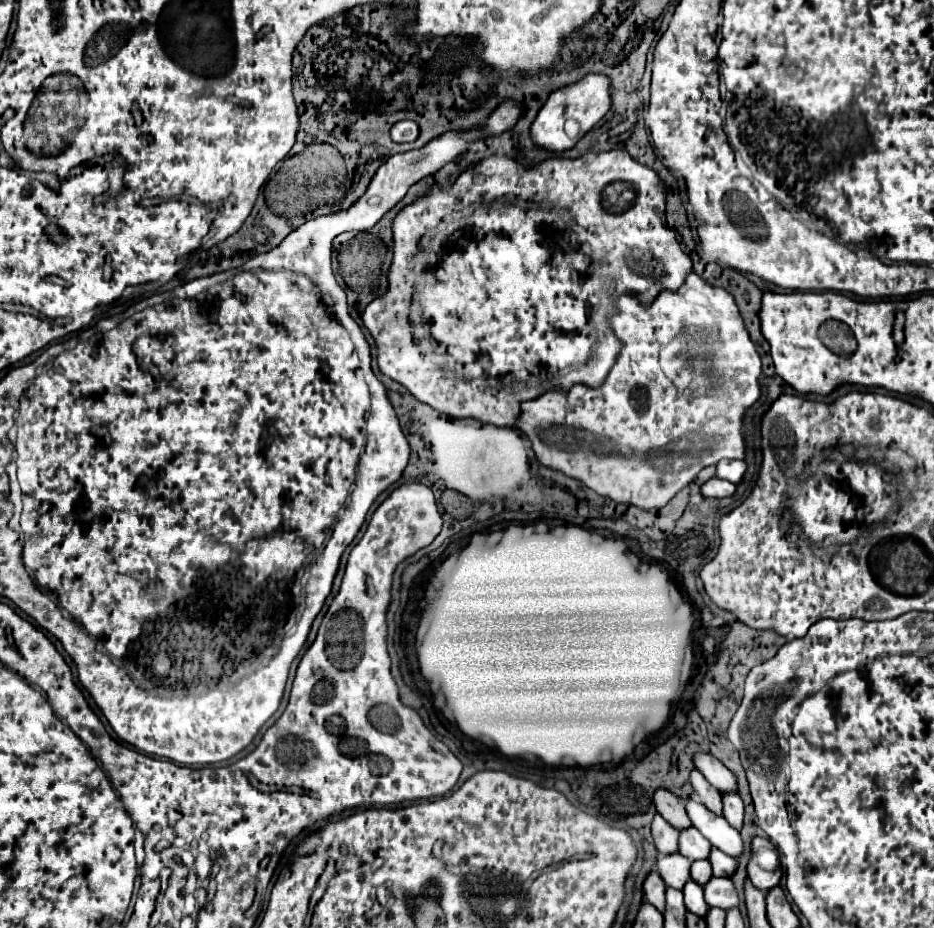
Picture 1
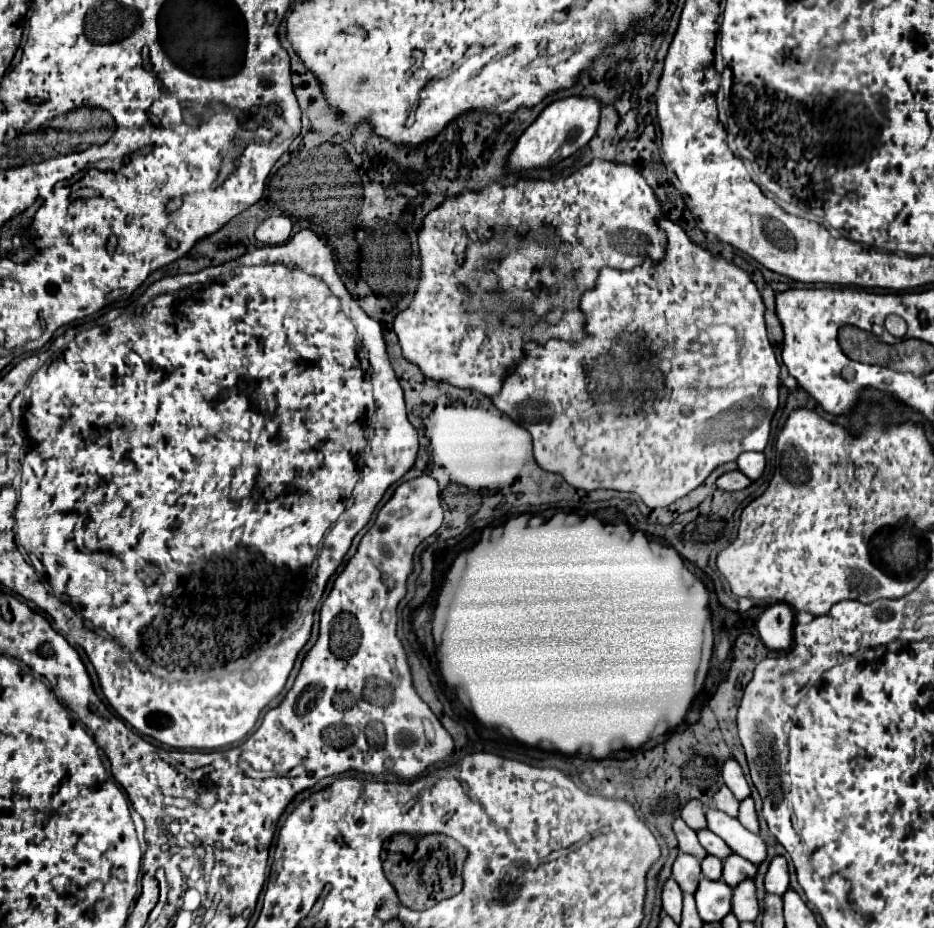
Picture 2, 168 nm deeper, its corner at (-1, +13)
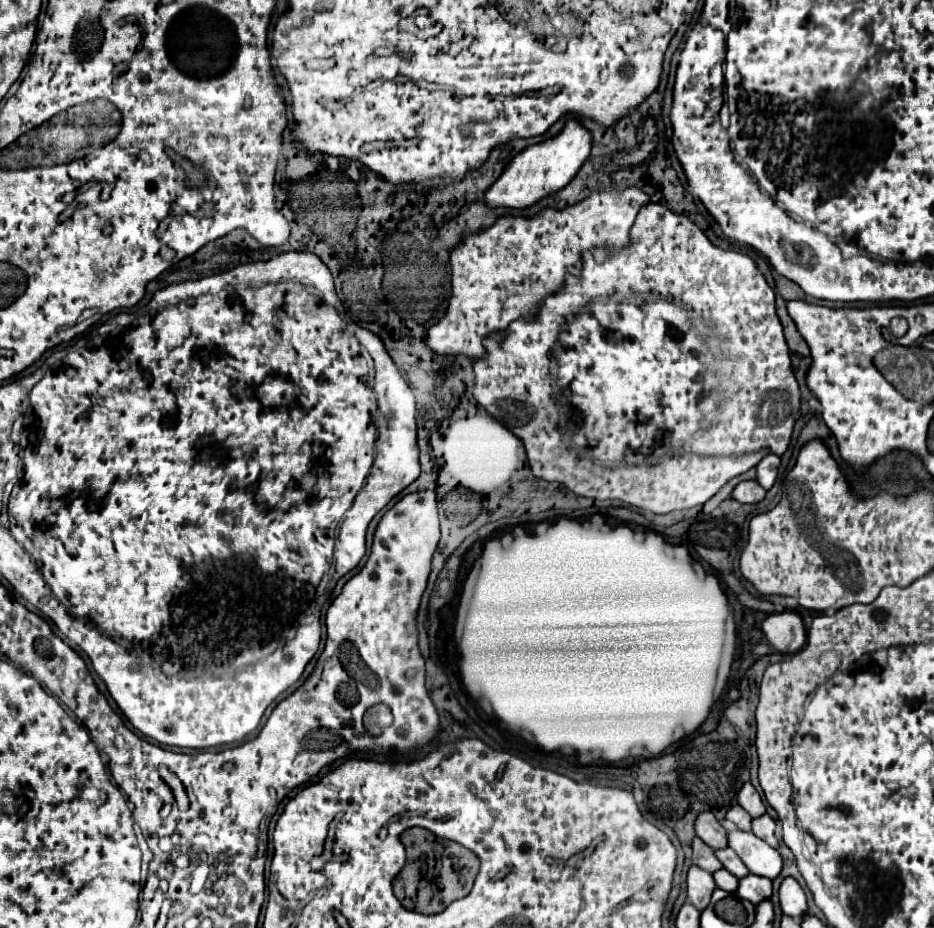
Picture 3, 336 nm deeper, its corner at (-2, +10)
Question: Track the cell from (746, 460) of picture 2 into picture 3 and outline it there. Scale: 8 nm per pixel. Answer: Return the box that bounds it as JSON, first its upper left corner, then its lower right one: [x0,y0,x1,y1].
[757,454,781,490]

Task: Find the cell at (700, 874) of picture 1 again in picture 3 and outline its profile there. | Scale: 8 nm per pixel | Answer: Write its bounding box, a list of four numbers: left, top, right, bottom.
[713,868,739,894]

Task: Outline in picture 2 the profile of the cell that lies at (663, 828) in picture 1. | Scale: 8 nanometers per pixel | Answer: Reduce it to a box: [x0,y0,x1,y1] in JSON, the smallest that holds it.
[672,817,706,857]

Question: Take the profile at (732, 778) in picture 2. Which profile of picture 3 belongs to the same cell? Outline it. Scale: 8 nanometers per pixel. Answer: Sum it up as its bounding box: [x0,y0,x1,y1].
[739,784,767,818]

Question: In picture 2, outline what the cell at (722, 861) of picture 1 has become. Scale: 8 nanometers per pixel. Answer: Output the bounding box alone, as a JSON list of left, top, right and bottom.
[722,853,756,885]

